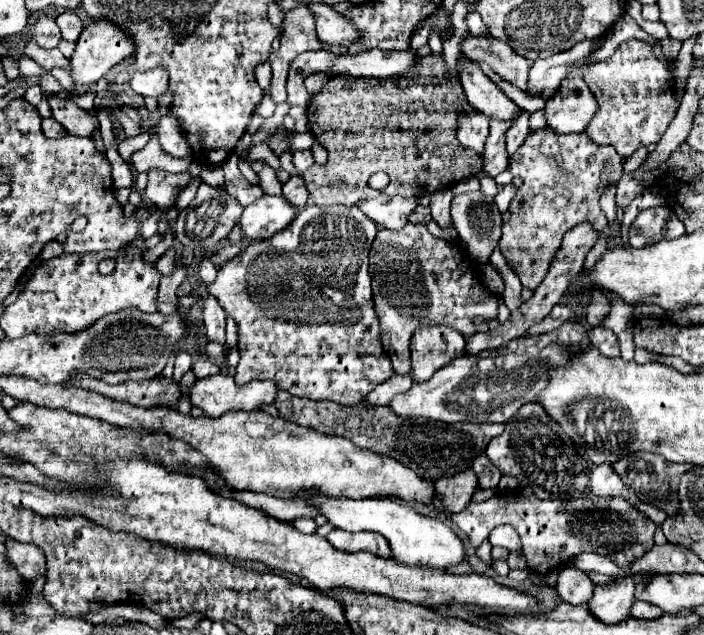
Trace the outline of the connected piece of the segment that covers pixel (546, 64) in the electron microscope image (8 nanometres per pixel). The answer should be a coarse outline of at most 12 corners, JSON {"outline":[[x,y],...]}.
{"outline":[[600,38],[536,60],[530,94],[552,96],[568,68],[594,52]]}

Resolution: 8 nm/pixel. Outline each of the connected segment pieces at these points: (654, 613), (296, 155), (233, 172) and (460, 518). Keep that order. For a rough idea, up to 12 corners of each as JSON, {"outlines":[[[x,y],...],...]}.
{"outlines":[[[636,602],[632,606],[634,618],[660,618],[662,608],[650,602]],[[310,150],[292,152],[300,174],[314,164]],[[238,156],[222,162],[224,190],[242,206],[256,202],[264,192],[252,186],[238,168]],[[520,486],[452,522],[478,548],[510,524],[528,568],[582,552],[630,566],[654,522],[624,498],[540,500]]]}

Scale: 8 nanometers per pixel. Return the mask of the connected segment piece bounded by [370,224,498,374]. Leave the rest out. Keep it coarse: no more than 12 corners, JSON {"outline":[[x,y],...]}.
{"outline":[[426,224],[380,230],[374,310],[396,374],[420,326],[488,332],[498,294]]}

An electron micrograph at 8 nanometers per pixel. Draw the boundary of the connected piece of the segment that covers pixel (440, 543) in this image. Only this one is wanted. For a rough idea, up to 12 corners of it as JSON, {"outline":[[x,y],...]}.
{"outline":[[324,498],[320,514],[348,532],[378,532],[406,566],[466,560],[444,522],[382,498]]}

